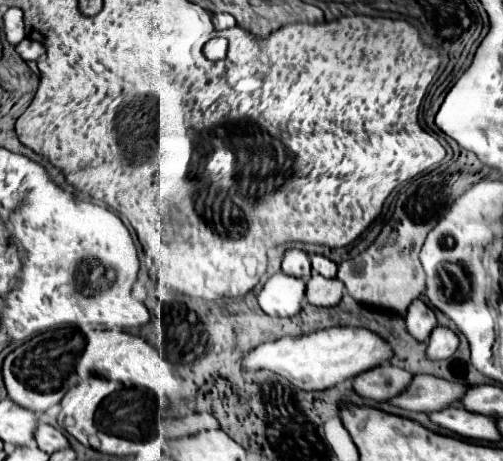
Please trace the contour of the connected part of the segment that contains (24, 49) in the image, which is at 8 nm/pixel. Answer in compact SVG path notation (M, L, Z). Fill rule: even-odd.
M25 38L21 44L17 44L17 52L25 60L39 60L45 54L45 46L41 42L33 42L33 40Z

